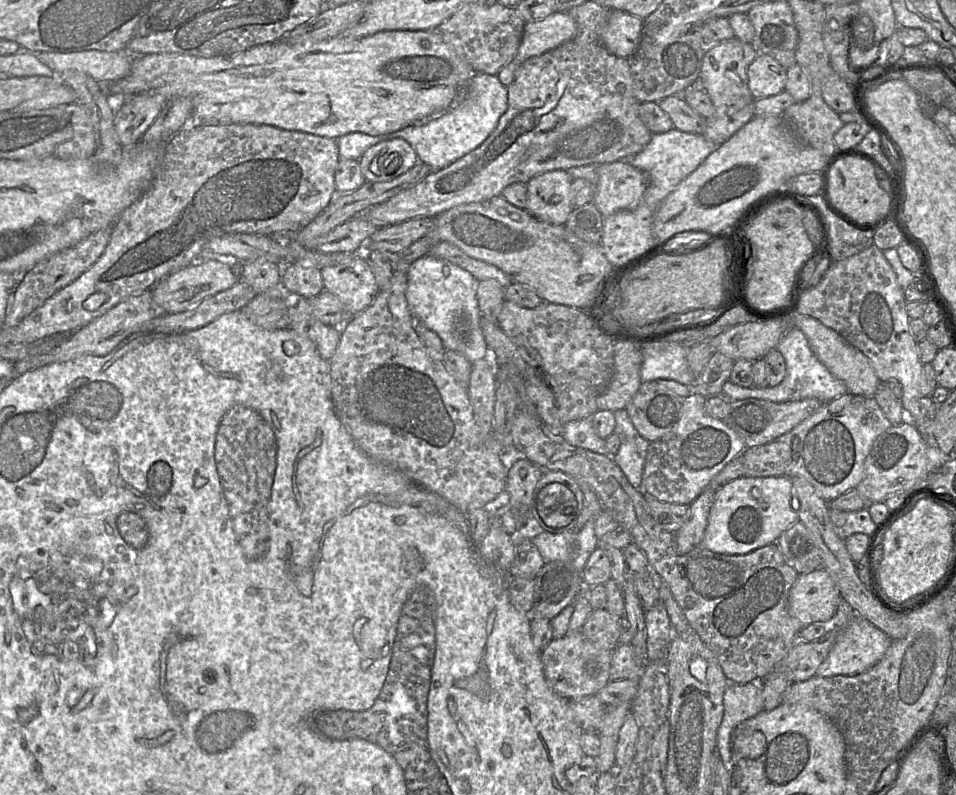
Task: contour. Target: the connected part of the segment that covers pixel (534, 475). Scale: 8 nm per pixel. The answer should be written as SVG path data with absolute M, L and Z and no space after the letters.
M521 458L507 470L505 493L508 504L515 516L521 515L524 523L530 516L530 507L536 485L543 474L543 469Z

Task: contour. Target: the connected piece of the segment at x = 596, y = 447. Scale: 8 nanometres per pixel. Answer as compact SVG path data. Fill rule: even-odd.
M591 418L570 421L561 426L562 438L572 446L588 449L592 452L608 455L605 440L594 430Z

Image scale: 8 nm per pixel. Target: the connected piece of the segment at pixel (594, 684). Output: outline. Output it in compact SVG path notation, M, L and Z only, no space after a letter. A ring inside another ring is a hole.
M581 631L552 639L541 654L543 672L549 688L566 700L596 695L609 682L611 657L612 651L596 646Z

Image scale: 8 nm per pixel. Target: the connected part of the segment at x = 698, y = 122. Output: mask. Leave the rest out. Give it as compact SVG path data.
M682 94L667 97L658 104L669 115L675 129L686 133L704 133L706 119L687 104Z

